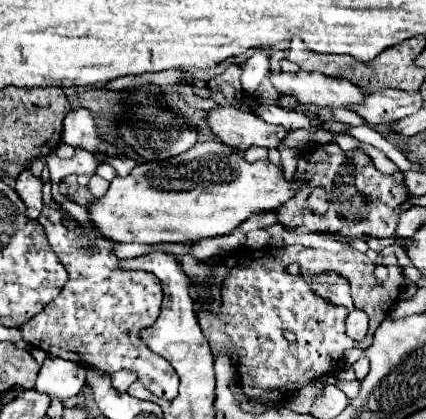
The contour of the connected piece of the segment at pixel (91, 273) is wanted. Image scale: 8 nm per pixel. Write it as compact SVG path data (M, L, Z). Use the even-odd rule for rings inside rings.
M45 207L39 223L45 227L45 233L49 235L49 243L53 247L53 251L57 253L57 257L61 259L61 263L65 265L65 269L69 271L69 281L65 283L65 287L61 289L61 293L45 305L45 309L41 313L37 313L33 319L29 319L27 323L21 325L21 335L27 343L31 343L33 347L41 347L45 353L49 355L61 355L61 359L77 359L83 365L93 365L109 375L113 375L115 371L131 371L137 373L137 379L157 397L163 399L173 399L178 395L179 378L177 373L173 371L173 367L169 365L167 359L155 355L141 339L139 339L139 329L151 325L157 317L159 317L159 307L161 307L161 283L153 273L147 271L123 271L119 267L117 257L113 255L111 247L113 243L105 237L101 237L99 233L91 233L85 235L81 229L71 233L63 227L63 223L59 221L59 211Z

